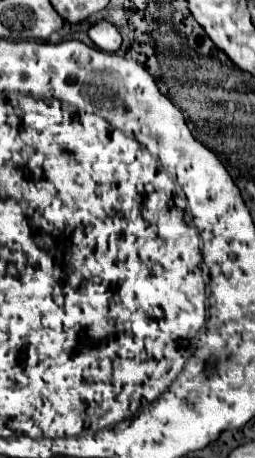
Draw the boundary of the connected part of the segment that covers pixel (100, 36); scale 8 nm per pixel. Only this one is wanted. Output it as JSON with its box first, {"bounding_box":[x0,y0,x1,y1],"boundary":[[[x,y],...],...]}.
{"bounding_box":[88,21,122,53],"boundary":[[[98,21],[96,25],[92,25],[88,29],[88,37],[92,39],[92,43],[106,51],[106,53],[114,53],[120,49],[122,45],[122,37],[120,37],[120,31],[110,23],[110,21]]]}

